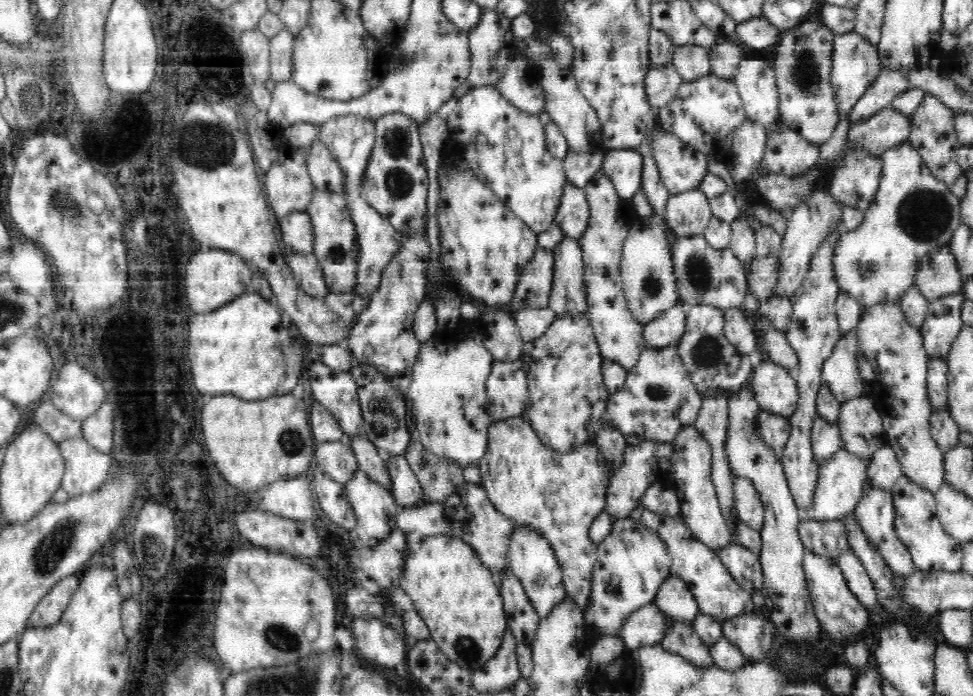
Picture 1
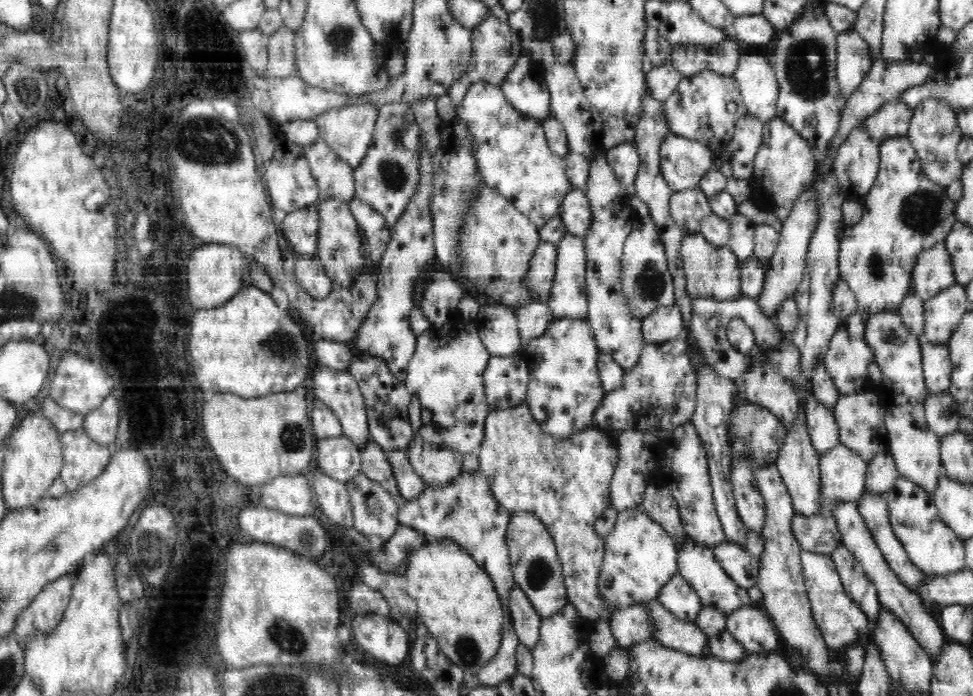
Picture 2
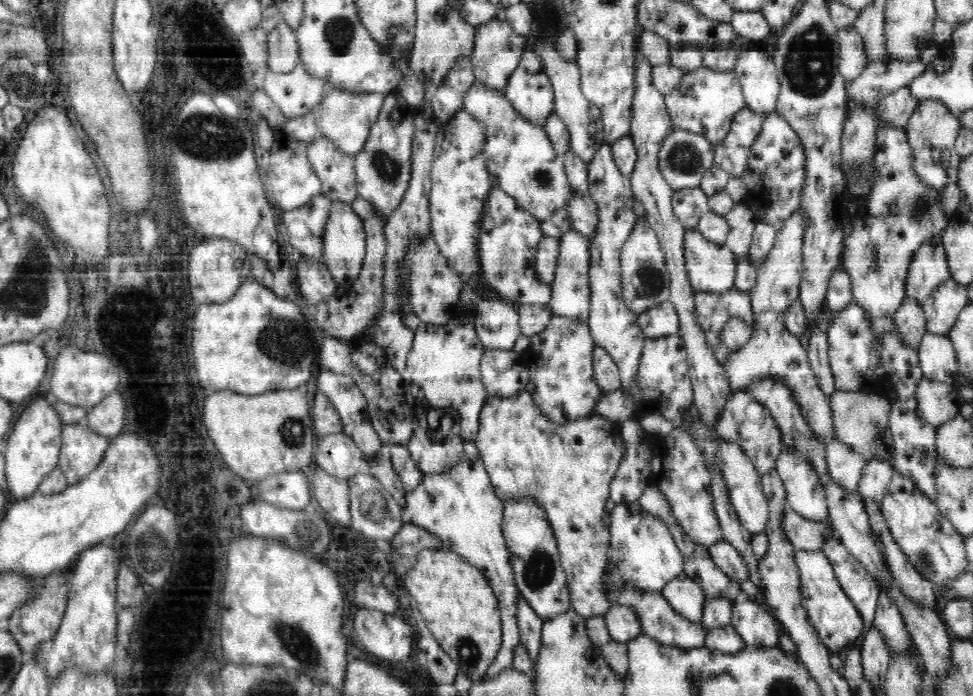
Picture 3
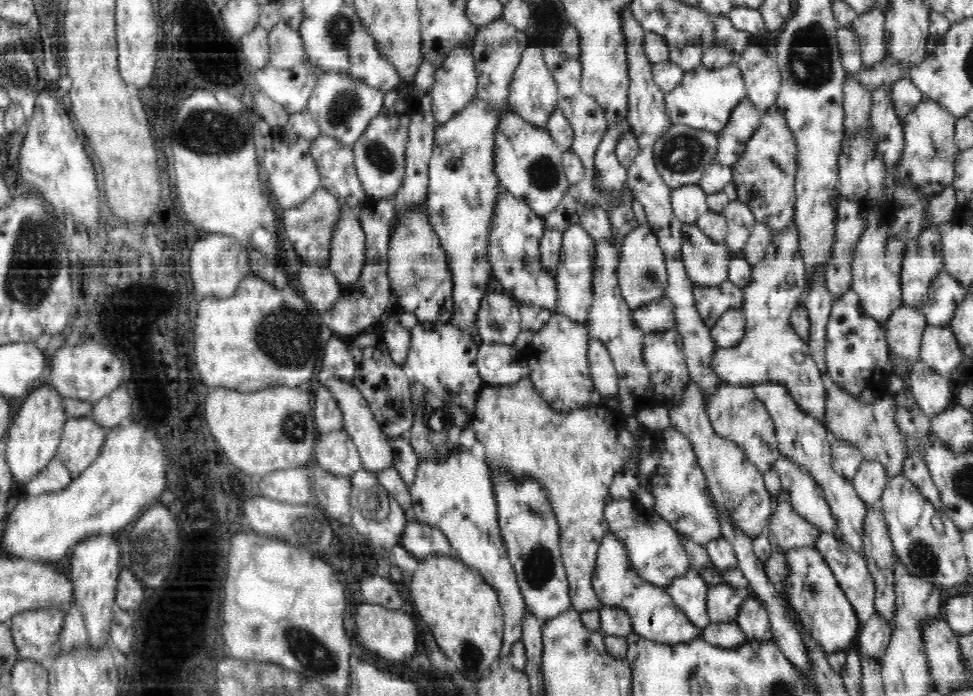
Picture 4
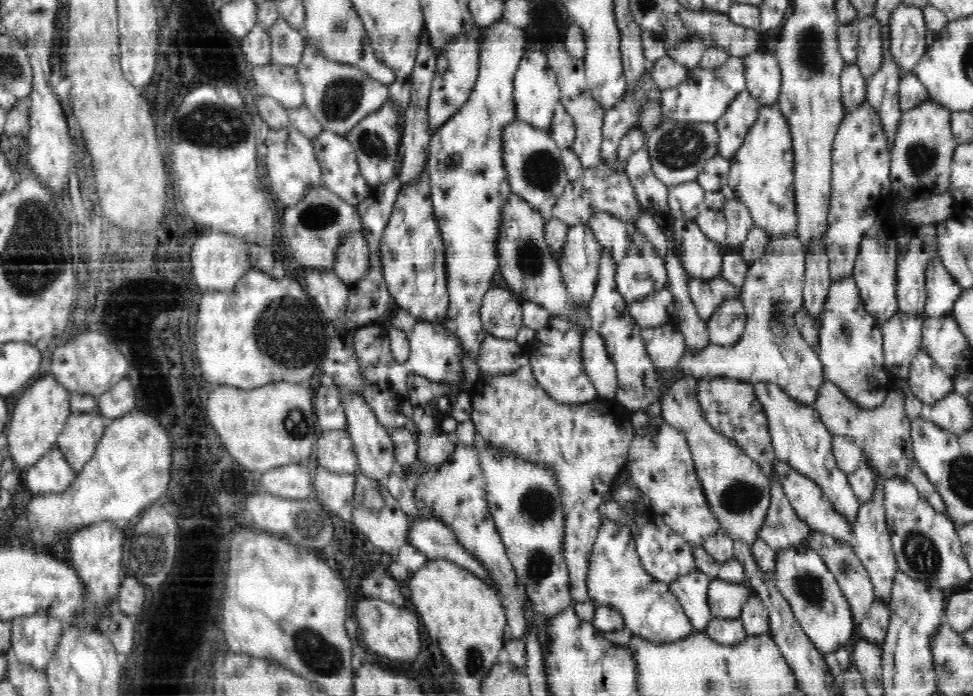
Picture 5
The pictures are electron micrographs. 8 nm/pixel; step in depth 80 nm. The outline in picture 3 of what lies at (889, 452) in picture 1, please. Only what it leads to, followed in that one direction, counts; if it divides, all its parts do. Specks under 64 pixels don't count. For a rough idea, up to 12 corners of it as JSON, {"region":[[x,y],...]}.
{"region":[[873,459],[864,466],[858,494],[880,502],[896,470]]}

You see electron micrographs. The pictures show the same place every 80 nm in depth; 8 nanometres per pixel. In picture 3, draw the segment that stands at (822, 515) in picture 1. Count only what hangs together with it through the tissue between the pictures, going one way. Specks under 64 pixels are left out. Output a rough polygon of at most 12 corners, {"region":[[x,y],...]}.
{"region":[[837,439],[826,445],[828,476],[858,492],[867,461]]}

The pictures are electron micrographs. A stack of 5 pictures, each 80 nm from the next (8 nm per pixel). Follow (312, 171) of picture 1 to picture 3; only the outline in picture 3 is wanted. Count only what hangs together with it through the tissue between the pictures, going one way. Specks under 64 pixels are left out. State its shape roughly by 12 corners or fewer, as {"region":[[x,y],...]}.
{"region":[[324,136],[306,153],[322,195],[359,198],[352,156]]}

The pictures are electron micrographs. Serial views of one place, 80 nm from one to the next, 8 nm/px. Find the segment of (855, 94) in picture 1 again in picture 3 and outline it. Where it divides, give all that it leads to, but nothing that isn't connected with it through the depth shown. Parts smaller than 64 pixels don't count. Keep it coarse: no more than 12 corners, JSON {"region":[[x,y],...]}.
{"region":[[837,32],[839,69],[856,80],[869,60],[860,33]]}

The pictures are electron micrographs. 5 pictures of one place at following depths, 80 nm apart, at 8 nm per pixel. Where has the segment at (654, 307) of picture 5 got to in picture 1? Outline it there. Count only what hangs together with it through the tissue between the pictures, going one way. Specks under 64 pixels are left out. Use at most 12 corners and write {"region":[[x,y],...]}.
{"region":[[680,302],[643,326],[647,347],[678,346],[688,307]]}

